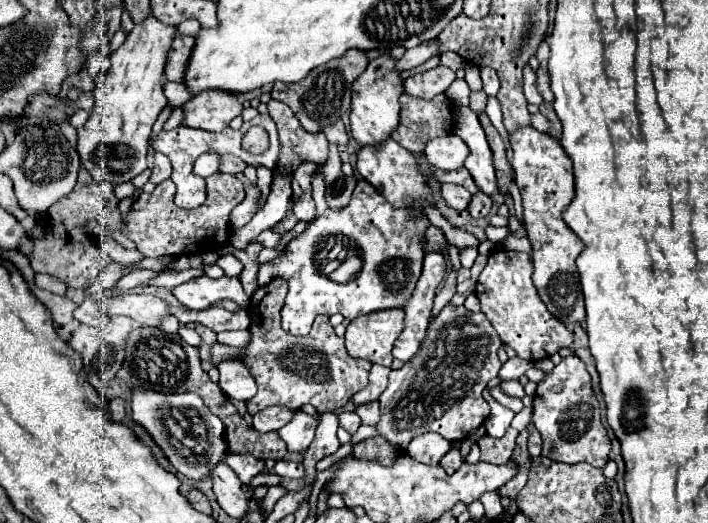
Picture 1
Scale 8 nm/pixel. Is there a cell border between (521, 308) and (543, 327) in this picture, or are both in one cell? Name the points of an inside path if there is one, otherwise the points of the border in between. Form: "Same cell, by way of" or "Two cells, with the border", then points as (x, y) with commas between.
Same cell, by way of (534, 313)

